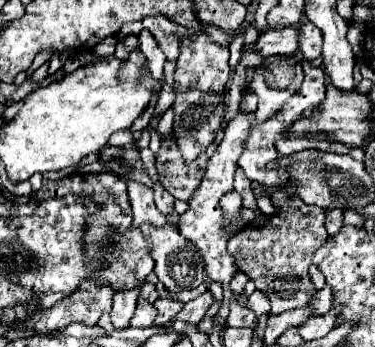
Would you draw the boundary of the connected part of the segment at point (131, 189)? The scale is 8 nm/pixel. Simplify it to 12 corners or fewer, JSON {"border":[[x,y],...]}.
{"border":[[127,181],[133,207],[133,227],[153,223],[167,217],[157,211],[149,187]]}

